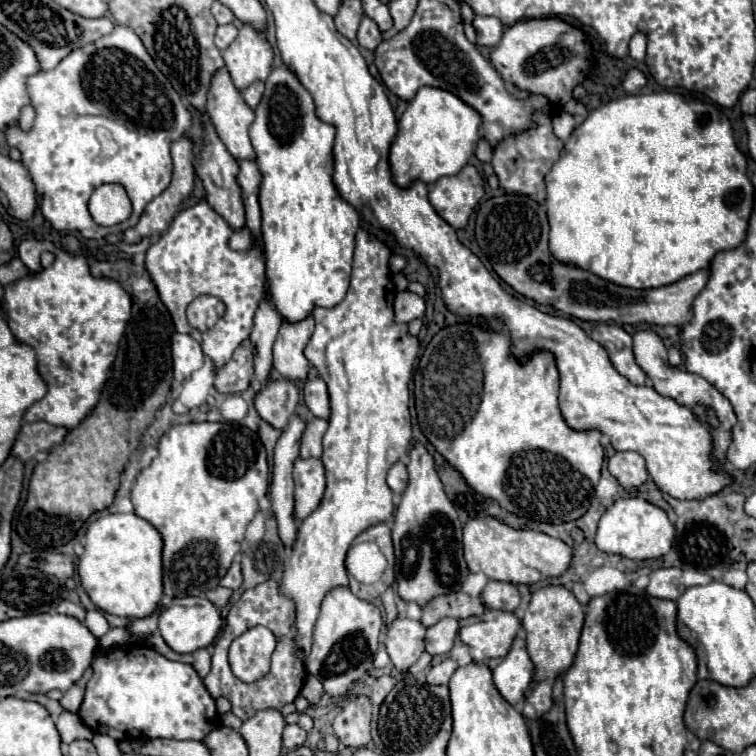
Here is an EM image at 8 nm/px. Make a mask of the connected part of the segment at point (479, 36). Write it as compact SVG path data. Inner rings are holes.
M476 16L474 30L476 30L476 44L492 48L494 44L498 44L504 28L502 28L500 20L494 16Z

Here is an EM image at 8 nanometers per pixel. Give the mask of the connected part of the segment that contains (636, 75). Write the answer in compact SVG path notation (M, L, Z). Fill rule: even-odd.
M630 70L628 76L626 76L626 80L622 82L622 88L624 88L626 94L630 94L630 92L636 92L636 90L638 90L640 86L644 86L644 84L646 84L644 74L642 74L640 70Z

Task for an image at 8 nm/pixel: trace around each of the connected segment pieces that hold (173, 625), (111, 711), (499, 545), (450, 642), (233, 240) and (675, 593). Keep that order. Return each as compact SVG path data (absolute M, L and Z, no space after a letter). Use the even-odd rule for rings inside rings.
M202 596L174 598L172 604L160 614L160 622L158 622L158 630L160 630L162 638L166 640L166 644L174 652L180 652L180 654L210 646L214 642L214 638L218 636L220 628L222 628L220 610L208 598L202 598Z
M128 644L124 648L104 652L94 658L92 668L94 674L86 684L84 702L78 710L82 722L92 732L108 734L114 740L128 740L128 738L204 740L218 726L216 700L206 690L204 680L198 676L198 672L190 664L168 660L148 644Z
M478 516L464 526L464 560L470 572L484 572L492 580L512 584L536 584L542 578L562 574L572 560L572 550L562 540L538 530L514 530L494 516Z
M442 618L438 624L430 626L426 632L426 652L428 654L446 654L452 650L458 636L460 622L456 618Z
M246 226L242 230L236 230L230 238L229 245L232 249L247 252L252 246L251 234Z
M658 568L650 574L650 584L646 592L656 598L666 598L666 600L676 600L684 586L680 584L682 570L680 568Z

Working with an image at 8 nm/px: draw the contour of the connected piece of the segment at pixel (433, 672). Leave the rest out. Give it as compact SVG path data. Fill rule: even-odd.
M444 658L440 664L430 668L428 684L448 684L448 680L456 668L458 668L458 664L452 658Z

